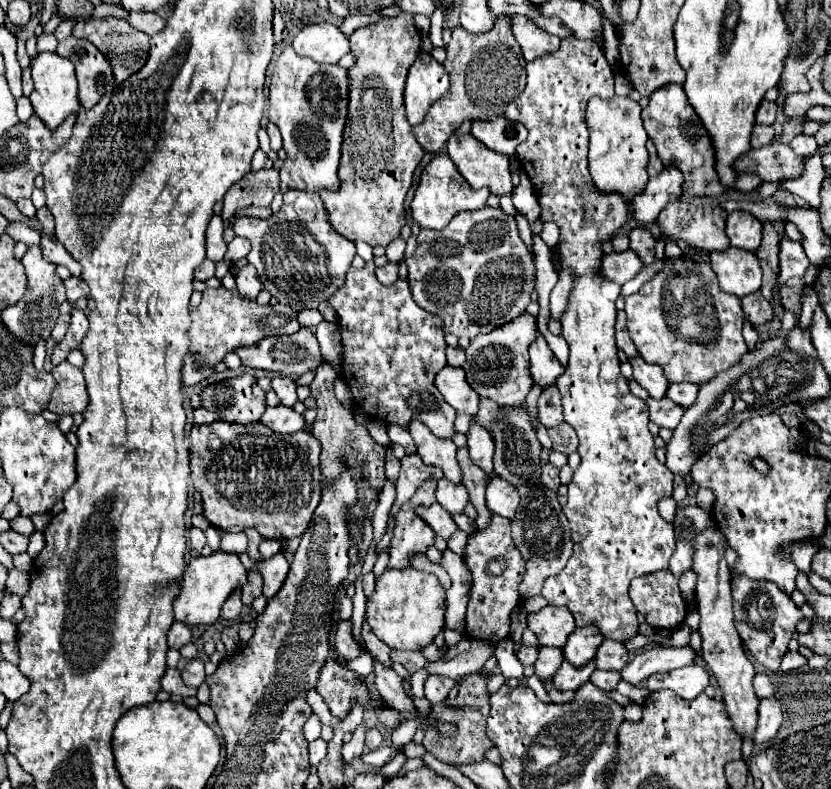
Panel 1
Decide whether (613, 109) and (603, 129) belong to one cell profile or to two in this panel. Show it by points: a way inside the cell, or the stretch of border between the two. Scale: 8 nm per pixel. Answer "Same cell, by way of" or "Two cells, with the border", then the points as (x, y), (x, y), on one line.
Same cell, by way of (611, 119)

